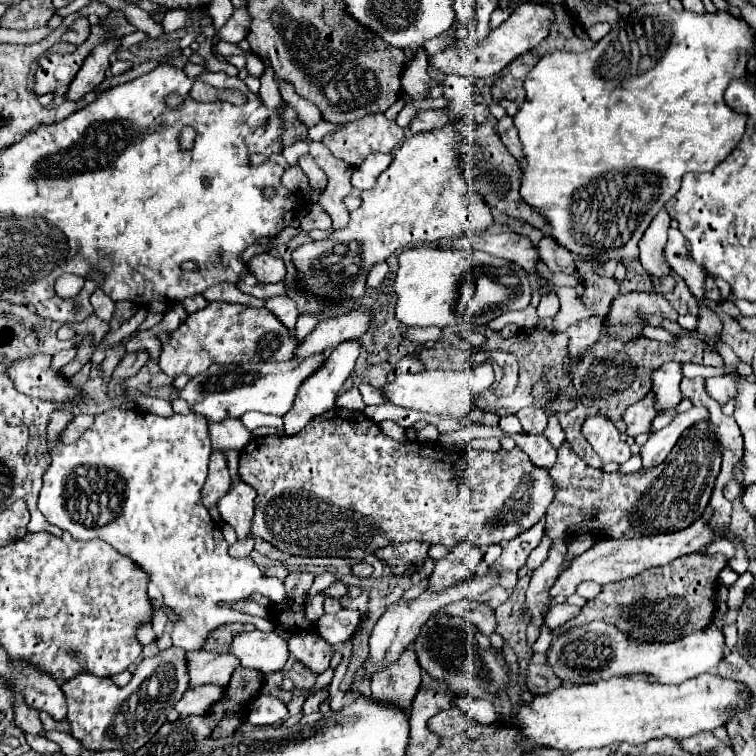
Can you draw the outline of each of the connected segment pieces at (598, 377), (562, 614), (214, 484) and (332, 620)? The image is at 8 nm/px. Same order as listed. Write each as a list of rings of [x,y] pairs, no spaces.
[[[531,328],[527,330],[527,334],[523,332],[515,338],[503,340],[503,344],[509,352],[515,352],[519,360],[519,386],[515,394],[531,394],[533,386],[539,380],[551,384],[551,390],[555,390],[555,416],[559,418],[561,428],[565,430],[565,438],[575,454],[579,454],[579,428],[587,416],[605,414],[607,420],[611,420],[619,430],[623,430],[623,412],[649,392],[649,376],[661,364],[675,360],[681,364],[695,362],[703,366],[721,366],[723,362],[721,356],[709,352],[709,348],[701,344],[701,340],[691,336],[679,338],[673,344],[647,338],[627,340],[627,344],[623,344],[621,340],[611,340],[611,336],[601,336],[587,352],[583,352],[579,362],[571,362],[569,340],[565,334],[559,332],[553,334]]]
[[[567,602],[557,604],[557,606],[555,606],[553,610],[549,610],[549,614],[545,616],[545,624],[547,624],[549,628],[559,628],[559,626],[563,626],[567,620],[579,616],[579,612],[581,612],[581,608],[571,606],[571,604],[567,604]]]
[[[213,452],[209,460],[209,476],[205,480],[205,486],[201,490],[201,500],[205,508],[217,506],[219,498],[223,498],[229,492],[229,472],[227,472],[227,462],[223,452]]]
[[[343,608],[335,614],[323,614],[315,622],[315,632],[331,646],[337,646],[347,642],[355,634],[357,626],[361,624],[361,618],[363,618],[363,612],[351,610],[351,608]]]

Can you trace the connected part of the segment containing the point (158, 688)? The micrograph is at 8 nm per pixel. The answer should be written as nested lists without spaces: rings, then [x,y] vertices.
[[[175,646],[143,660],[125,688],[115,688],[111,678],[99,678],[83,672],[63,684],[69,710],[67,720],[71,718],[71,736],[77,738],[85,750],[103,752],[119,748],[133,754],[153,738],[185,690],[185,652]]]

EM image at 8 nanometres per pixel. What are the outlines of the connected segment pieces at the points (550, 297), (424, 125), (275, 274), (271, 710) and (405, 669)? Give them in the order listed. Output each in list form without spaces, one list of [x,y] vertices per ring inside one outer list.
[[[551,292],[541,298],[541,302],[537,306],[537,313],[541,320],[545,320],[545,318],[553,318],[553,316],[556,316],[559,308],[560,302],[558,296],[555,292]]]
[[[425,110],[419,112],[417,118],[411,122],[411,132],[419,134],[419,132],[431,132],[431,128],[443,128],[443,124],[447,124],[447,112],[445,110]]]
[[[267,252],[253,256],[247,262],[247,270],[259,280],[259,282],[281,282],[285,278],[285,262],[281,258],[275,258]]]
[[[261,694],[253,700],[249,714],[247,714],[247,722],[255,724],[255,726],[267,726],[267,724],[275,724],[279,720],[283,720],[287,714],[285,704],[269,694]]]
[[[405,650],[403,656],[391,664],[391,668],[379,670],[371,680],[371,698],[381,704],[391,704],[409,712],[415,694],[421,688],[421,666],[413,650]]]

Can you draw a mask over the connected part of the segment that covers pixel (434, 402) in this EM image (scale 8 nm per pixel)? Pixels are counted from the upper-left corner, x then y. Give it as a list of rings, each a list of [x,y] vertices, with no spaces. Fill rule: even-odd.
[[[481,364],[475,368],[467,368],[461,372],[443,372],[443,370],[433,370],[433,372],[419,372],[419,374],[399,374],[395,376],[393,382],[387,382],[381,392],[385,402],[403,406],[403,408],[413,408],[421,412],[431,412],[431,414],[451,414],[451,416],[461,416],[469,414],[475,406],[475,394],[487,390],[493,384],[493,370],[491,364]]]

